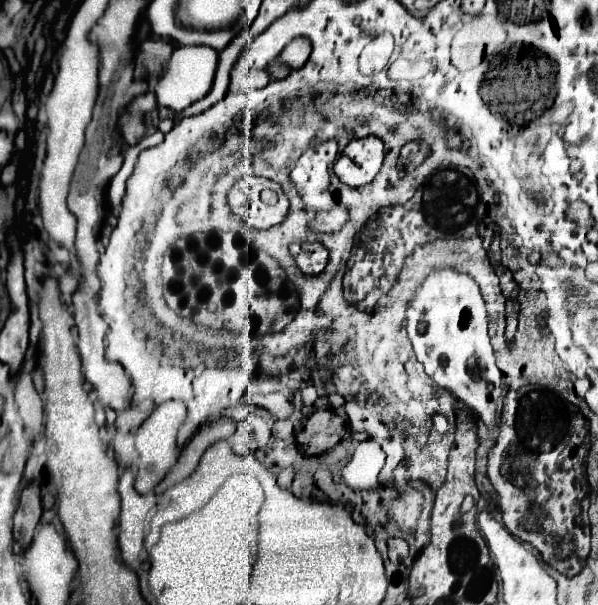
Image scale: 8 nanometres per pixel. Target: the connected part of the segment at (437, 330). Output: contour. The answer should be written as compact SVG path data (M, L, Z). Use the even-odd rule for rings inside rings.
M443 268L443 270L433 270L421 286L415 290L409 306L407 306L407 320L405 328L409 334L409 340L413 342L417 360L425 366L427 374L443 388L451 392L451 396L457 400L459 406L471 408L479 420L479 426L485 424L491 432L497 430L497 400L501 398L501 370L495 364L495 354L491 348L491 340L487 334L487 312L485 312L485 302L481 296L479 286L475 280L459 272L455 268Z

